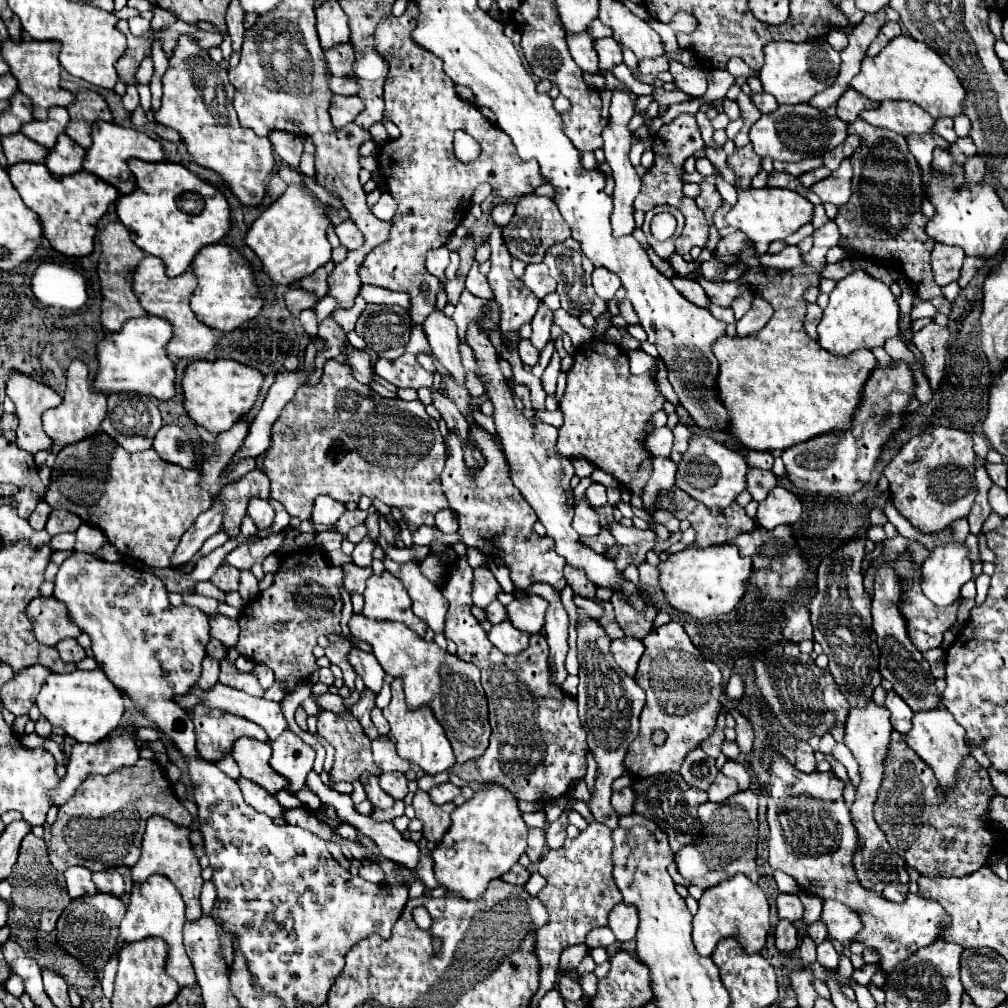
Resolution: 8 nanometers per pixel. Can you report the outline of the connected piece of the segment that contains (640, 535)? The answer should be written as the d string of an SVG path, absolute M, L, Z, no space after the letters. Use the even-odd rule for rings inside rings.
M617 522L607 524L607 528L609 528L609 532L615 536L615 540L621 542L621 544L654 541L657 538L656 533L651 530L641 530L635 526L626 527L622 524L617 524Z

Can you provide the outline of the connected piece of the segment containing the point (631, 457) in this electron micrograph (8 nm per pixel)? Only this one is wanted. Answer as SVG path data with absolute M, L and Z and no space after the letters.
M597 338L587 340L575 348L573 360L573 368L567 372L567 388L559 404L565 416L565 424L559 428L557 450L561 450L561 454L567 454L567 458L581 456L591 460L597 468L615 476L635 496L641 496L641 490L649 478L649 470L653 470L651 452L643 446L643 430L649 426L651 414L663 410L665 398L661 396L655 380L645 378L645 374L633 376L629 372L628 356L625 350L615 346L615 342Z

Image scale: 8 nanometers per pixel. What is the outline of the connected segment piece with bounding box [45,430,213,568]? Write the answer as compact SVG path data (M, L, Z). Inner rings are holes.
M99 430L97 434L81 442L65 446L57 454L51 472L51 488L45 494L45 502L55 510L69 510L73 514L79 514L87 524L93 524L99 530L103 526L105 536L120 554L141 560L147 566L167 568L177 542L195 522L195 518L211 506L213 498L209 492L201 490L197 470L185 470L181 466L161 462L161 458L157 458L153 450L129 454L117 442L113 442L113 438Z

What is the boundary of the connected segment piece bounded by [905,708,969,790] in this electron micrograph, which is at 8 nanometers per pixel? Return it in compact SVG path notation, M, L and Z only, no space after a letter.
M947 708L917 712L913 716L913 728L905 736L905 742L935 772L935 778L939 780L941 788L949 790L949 786L953 786L953 782L955 782L957 766L969 754L969 748L967 748L967 742L965 742L965 730L963 730L963 726L959 726L955 722L953 714Z

